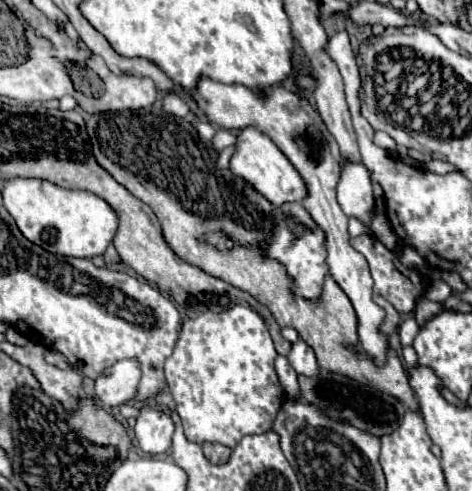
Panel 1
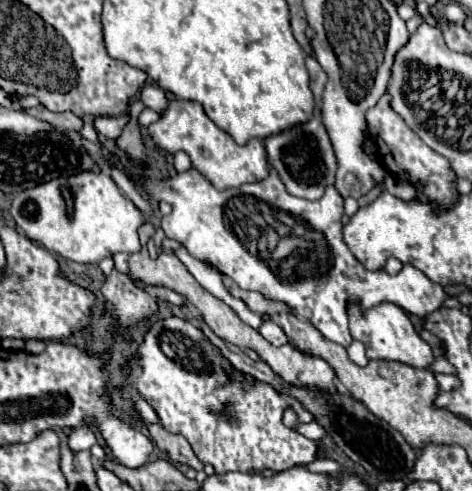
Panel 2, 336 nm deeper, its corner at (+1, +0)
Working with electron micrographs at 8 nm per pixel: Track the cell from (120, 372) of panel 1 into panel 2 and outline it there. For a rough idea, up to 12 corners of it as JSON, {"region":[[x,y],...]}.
{"region":[[90,425],[68,431],[68,447],[74,453],[96,443]]}

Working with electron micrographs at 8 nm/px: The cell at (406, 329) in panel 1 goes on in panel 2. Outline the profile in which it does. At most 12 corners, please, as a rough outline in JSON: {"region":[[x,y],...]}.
{"region":[[352,341],[348,351],[356,365],[364,367],[368,357],[362,343]]}

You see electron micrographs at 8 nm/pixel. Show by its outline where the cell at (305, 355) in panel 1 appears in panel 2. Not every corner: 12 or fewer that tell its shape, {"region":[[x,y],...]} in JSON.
{"region":[[264,321],[258,331],[268,343],[288,343],[276,323]]}

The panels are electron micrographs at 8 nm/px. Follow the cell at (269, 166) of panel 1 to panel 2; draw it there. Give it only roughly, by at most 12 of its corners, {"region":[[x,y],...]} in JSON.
{"region":[[168,99],[148,133],[188,153],[216,189],[268,175],[262,141],[246,145],[200,103]]}

